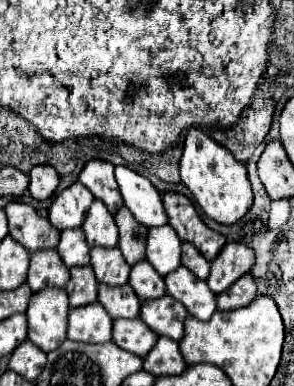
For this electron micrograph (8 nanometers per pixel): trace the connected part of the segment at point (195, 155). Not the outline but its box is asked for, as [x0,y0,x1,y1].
[180,127,252,225]

